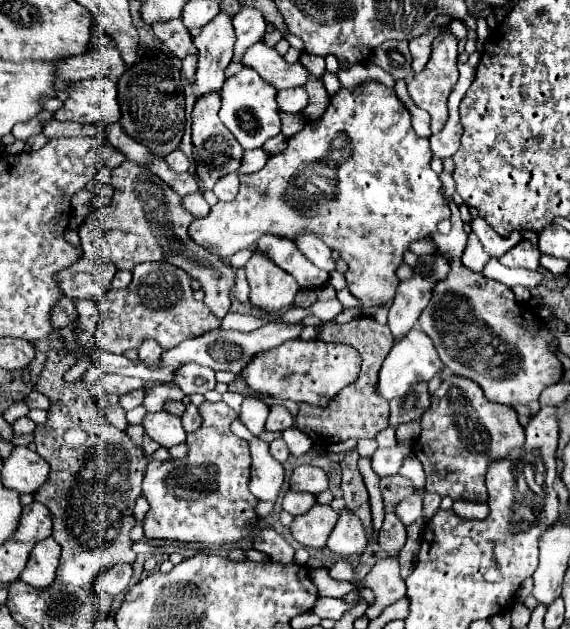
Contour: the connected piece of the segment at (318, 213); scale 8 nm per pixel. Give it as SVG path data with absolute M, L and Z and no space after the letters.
M366 81L354 89L340 89L334 97L330 97L330 105L328 109L324 111L322 119L318 123L308 123L300 133L296 133L294 137L288 139L288 147L284 153L278 153L278 155L272 155L268 159L268 163L256 171L256 173L250 173L250 175L240 175L240 193L236 195L234 201L218 201L208 217L204 219L196 219L190 223L188 227L188 235L190 239L212 251L214 255L218 257L232 257L236 251L240 249L248 249L252 245L256 245L256 239L260 239L262 235L266 233L272 233L272 235L280 235L280 237L288 237L292 239L296 233L312 233L316 237L320 237L330 249L336 249L340 253L340 257L348 263L348 271L346 271L346 281L348 281L348 289L354 297L358 297L362 301L362 307L374 307L374 305L382 305L382 303L390 303L394 299L394 293L396 293L396 287L398 287L398 277L396 277L396 269L398 265L402 263L402 255L408 251L408 247L412 245L412 241L416 239L424 239L428 237L428 233L436 231L436 223L442 221L442 219L450 219L450 209L448 209L448 203L446 199L442 197L440 189L442 189L442 181L440 177L430 169L430 159L432 159L432 151L430 151L430 143L428 139L422 139L414 133L412 129L412 123L410 123L410 111L400 103L400 99L396 97L396 93L388 87L384 87L382 83L378 81Z

